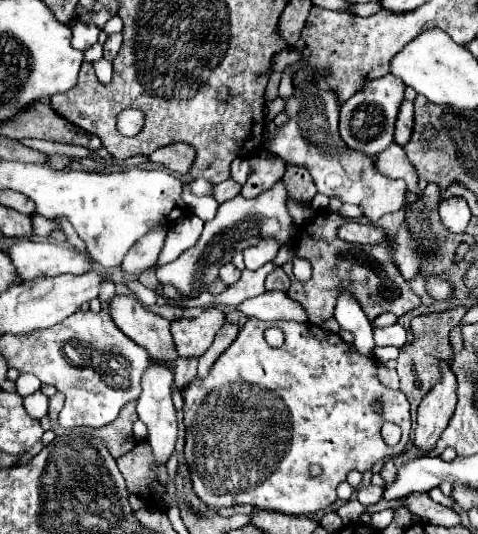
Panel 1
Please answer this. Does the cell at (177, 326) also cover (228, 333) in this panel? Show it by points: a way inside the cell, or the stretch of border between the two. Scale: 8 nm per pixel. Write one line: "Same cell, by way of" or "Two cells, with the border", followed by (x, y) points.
Two cells, with the border (198, 357), (201, 357), (209, 349), (217, 332), (228, 320)

